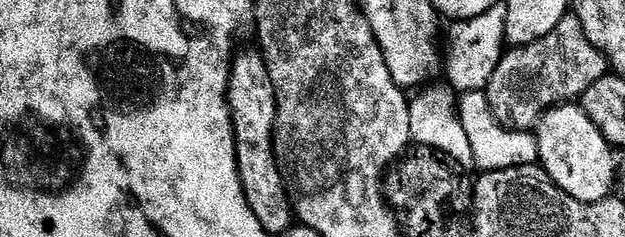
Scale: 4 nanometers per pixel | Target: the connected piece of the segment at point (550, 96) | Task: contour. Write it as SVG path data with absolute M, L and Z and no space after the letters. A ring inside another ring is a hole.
M558 28L523 48L505 53L492 70L490 80L484 85L485 103L495 117L511 120L511 125L530 130L537 125L539 117L558 103L570 102L581 97L587 88L597 85L607 61L597 51L590 50L586 60L578 56L588 48L581 31L574 28Z

